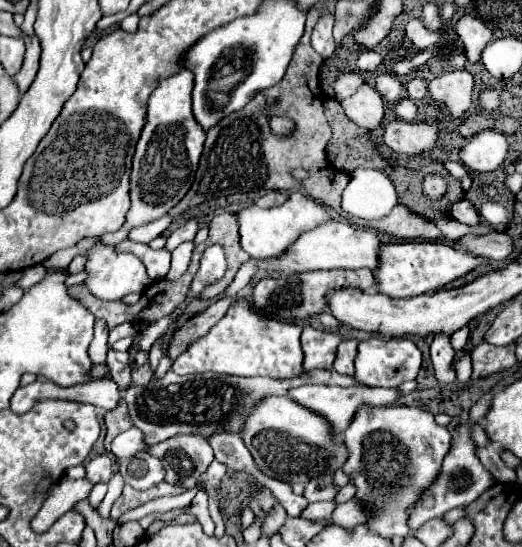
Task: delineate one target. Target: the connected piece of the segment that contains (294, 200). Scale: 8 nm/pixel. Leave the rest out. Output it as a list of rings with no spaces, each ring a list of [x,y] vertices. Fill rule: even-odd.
[[[292,192],[282,206],[264,210],[264,208],[258,208],[256,204],[252,204],[252,206],[246,206],[246,208],[238,210],[236,220],[238,220],[240,246],[252,258],[272,258],[272,256],[280,256],[302,232],[312,230],[318,224],[330,220],[330,214],[316,200],[312,200],[312,198],[308,198],[300,192]]]

